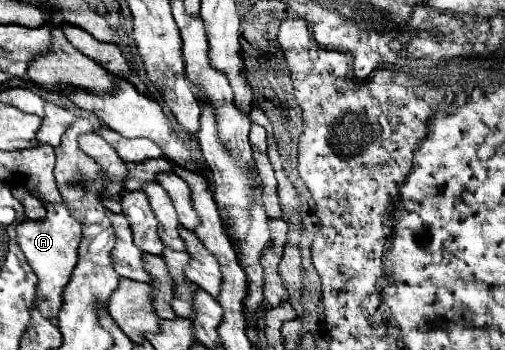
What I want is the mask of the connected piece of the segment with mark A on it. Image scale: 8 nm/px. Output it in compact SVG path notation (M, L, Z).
M48 203L44 221L24 221L16 227L16 243L20 245L28 265L38 277L36 307L50 323L58 325L58 307L62 307L62 287L70 281L70 275L78 263L78 245L82 239L82 225L72 217L64 203Z

